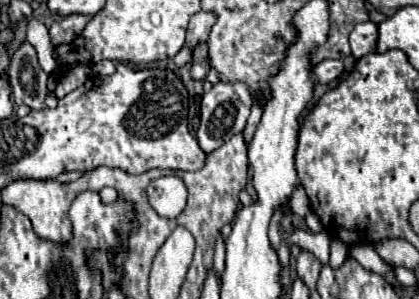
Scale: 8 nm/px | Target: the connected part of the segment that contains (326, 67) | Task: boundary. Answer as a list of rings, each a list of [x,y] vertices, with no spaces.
[[[325,59],[315,65],[313,73],[321,85],[333,85],[339,79],[339,75],[343,73],[343,61],[341,59]]]

